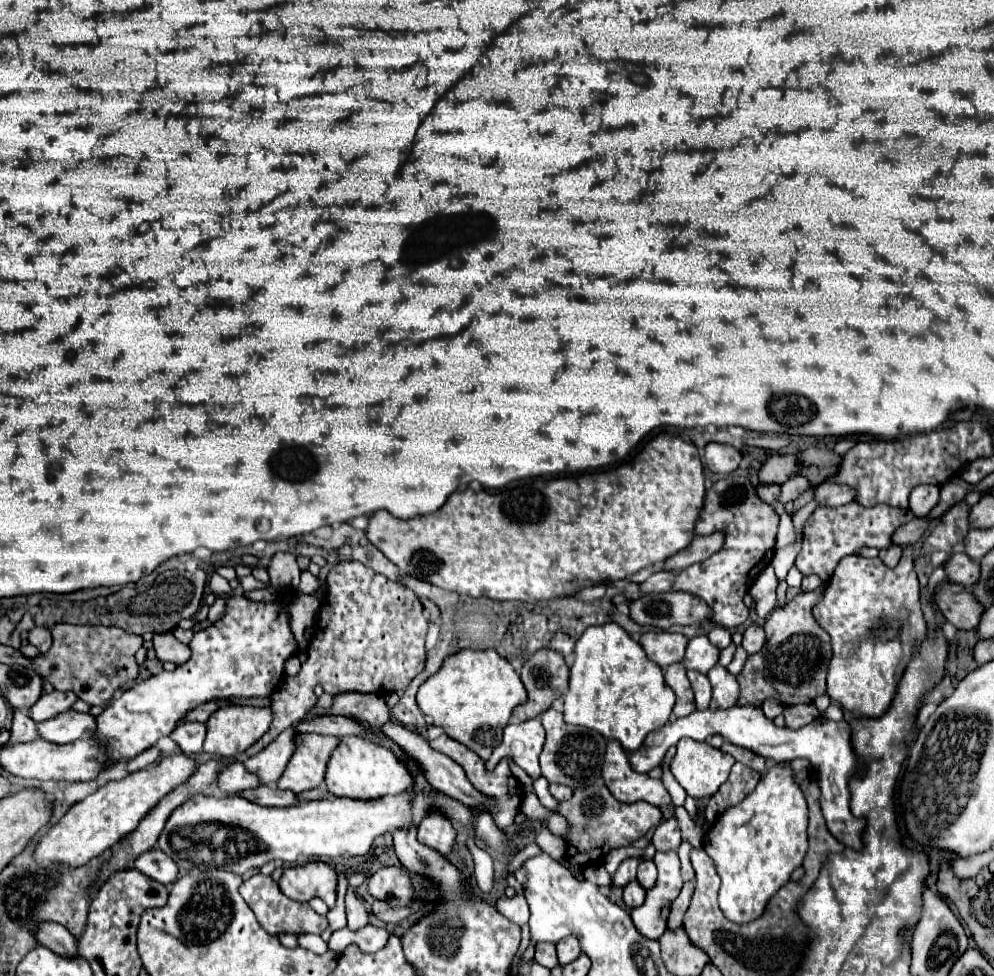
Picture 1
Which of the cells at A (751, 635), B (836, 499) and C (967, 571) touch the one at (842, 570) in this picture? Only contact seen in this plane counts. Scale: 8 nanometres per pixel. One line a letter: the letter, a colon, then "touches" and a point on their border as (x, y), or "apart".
A: apart
B: apart
C: apart

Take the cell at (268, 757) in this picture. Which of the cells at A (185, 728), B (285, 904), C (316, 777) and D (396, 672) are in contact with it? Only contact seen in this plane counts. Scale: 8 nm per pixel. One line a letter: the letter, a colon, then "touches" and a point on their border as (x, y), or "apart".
A: apart
B: apart
C: touches (289, 758)
D: touches (268, 743)

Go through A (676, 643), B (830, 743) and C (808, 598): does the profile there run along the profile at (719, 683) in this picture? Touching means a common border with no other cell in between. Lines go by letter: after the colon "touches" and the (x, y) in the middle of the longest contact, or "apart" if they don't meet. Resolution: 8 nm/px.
A: apart
B: touches (722, 709)
C: touches (739, 690)

